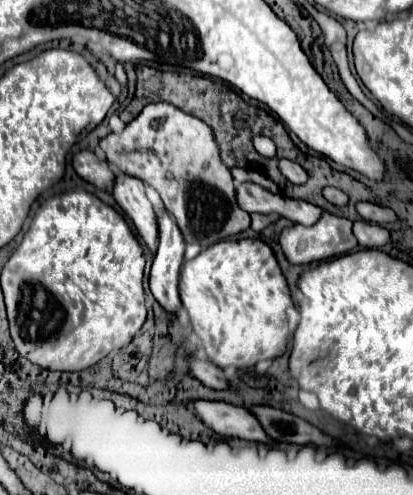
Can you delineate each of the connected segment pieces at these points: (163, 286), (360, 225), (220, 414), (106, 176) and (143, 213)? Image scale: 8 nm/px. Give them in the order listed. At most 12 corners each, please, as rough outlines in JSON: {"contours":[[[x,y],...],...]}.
{"contours":[[[163,208],[149,288],[167,312],[181,304],[177,282],[185,240]],[[359,220],[353,234],[361,248],[381,248],[389,232]],[[193,400],[221,436],[271,442],[247,408]],[[95,152],[73,156],[73,170],[97,188],[113,186],[113,172]],[[117,174],[113,198],[155,252],[157,216],[139,178]]]}

